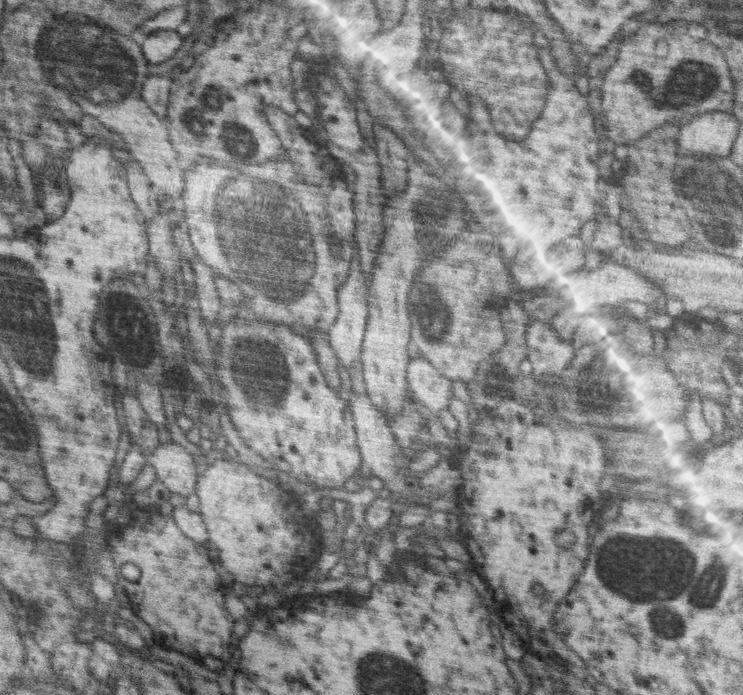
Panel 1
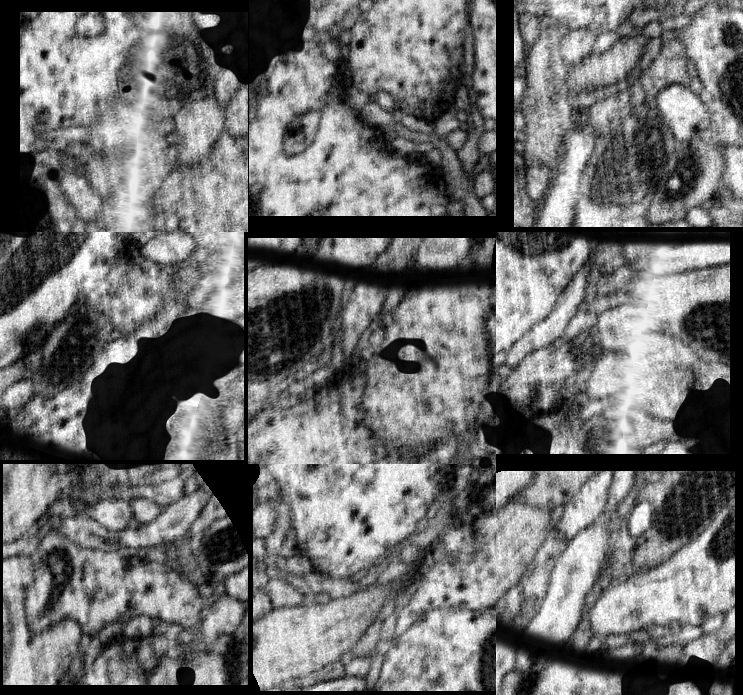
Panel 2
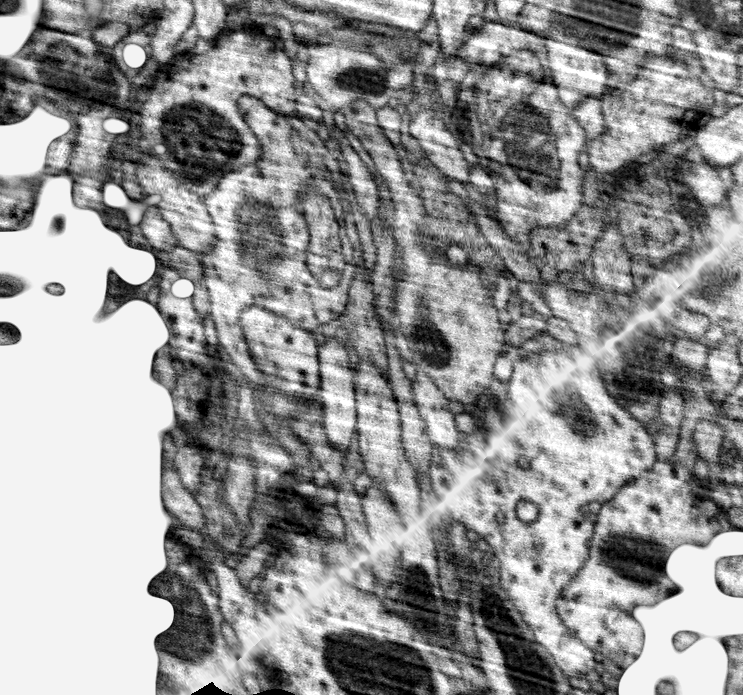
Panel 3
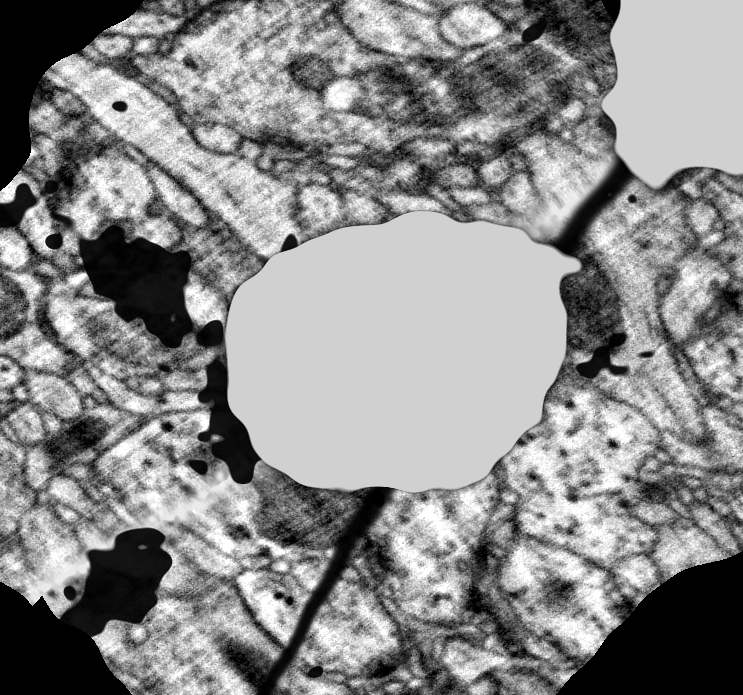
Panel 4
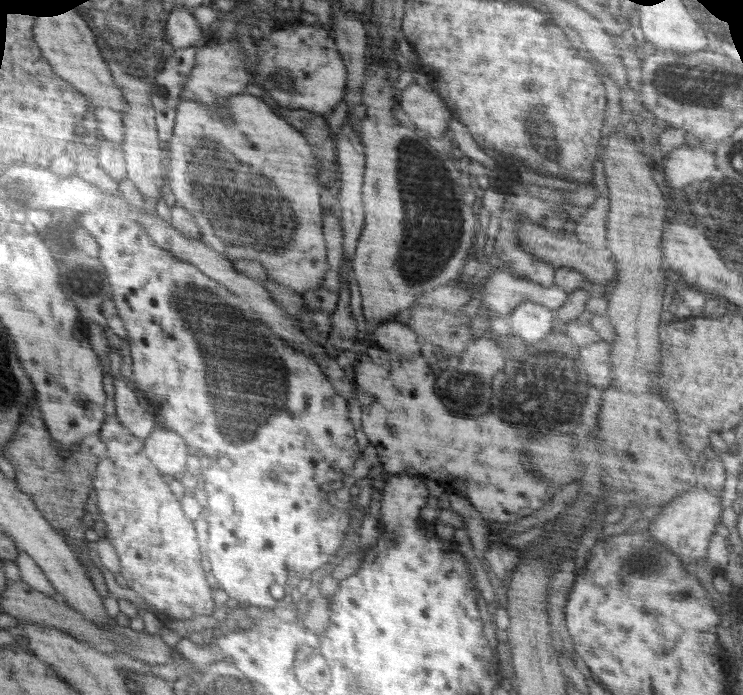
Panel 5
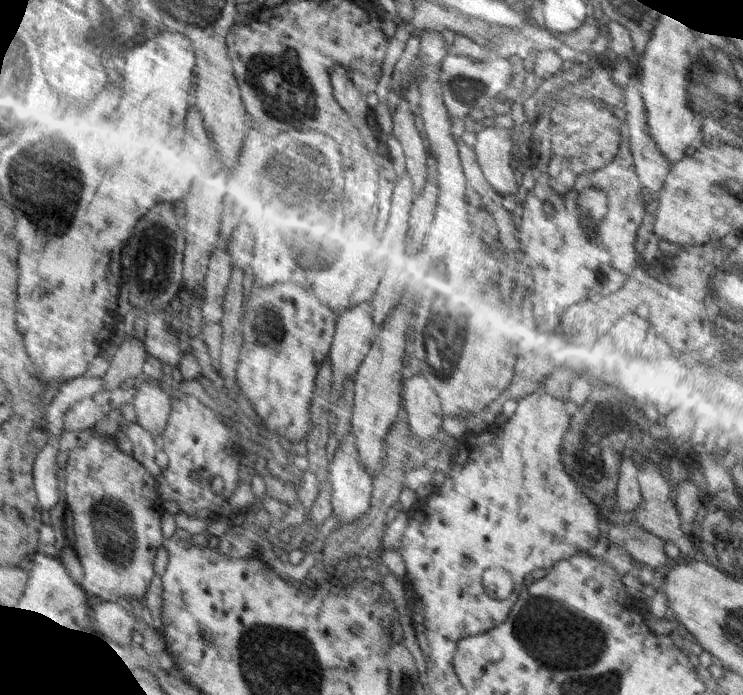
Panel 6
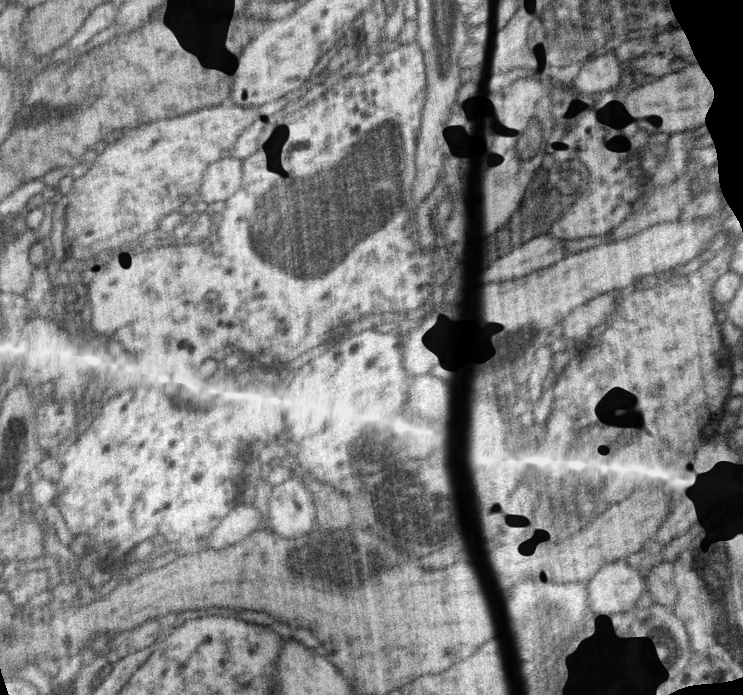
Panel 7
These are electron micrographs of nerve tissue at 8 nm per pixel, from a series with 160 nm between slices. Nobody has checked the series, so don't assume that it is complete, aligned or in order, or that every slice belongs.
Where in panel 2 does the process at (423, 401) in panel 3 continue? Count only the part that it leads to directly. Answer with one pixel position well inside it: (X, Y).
(614, 369)

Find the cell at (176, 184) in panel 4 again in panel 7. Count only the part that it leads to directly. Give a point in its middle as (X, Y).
(542, 252)

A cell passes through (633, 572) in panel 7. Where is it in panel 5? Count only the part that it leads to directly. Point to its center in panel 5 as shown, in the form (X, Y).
(687, 164)

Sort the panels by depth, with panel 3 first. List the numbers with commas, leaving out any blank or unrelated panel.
3, 6, 1, 2, 5, 7, 4

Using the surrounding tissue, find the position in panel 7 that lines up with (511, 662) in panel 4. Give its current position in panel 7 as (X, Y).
(13, 331)

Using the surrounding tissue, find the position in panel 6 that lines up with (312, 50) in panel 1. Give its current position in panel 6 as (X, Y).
(399, 34)

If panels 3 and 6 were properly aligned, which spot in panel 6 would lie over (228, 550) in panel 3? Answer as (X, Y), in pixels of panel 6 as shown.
(187, 494)

